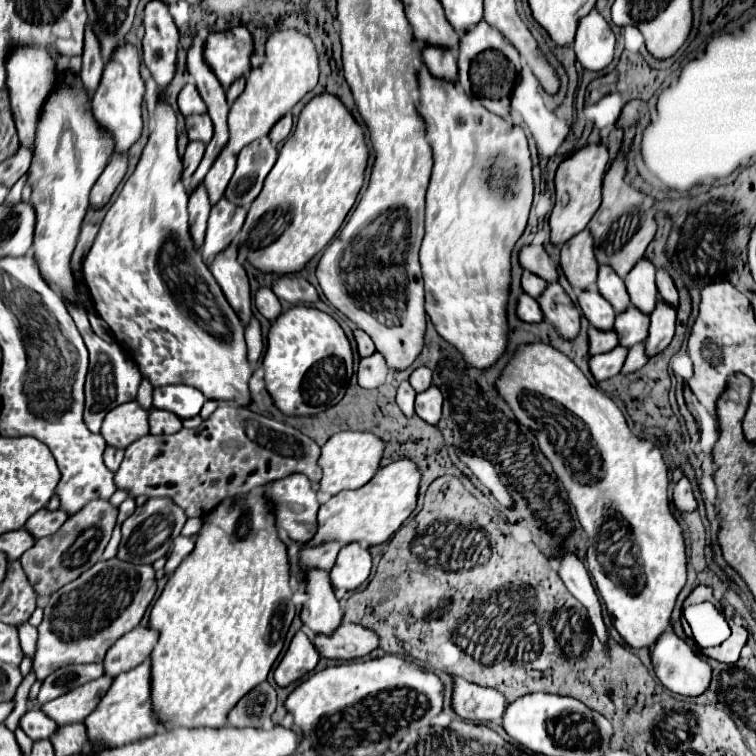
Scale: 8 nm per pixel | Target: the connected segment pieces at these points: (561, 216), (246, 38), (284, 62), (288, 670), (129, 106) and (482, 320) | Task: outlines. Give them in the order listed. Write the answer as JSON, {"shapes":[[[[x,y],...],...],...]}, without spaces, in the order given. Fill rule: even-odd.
{"shapes":[[[[589,144],[581,150],[577,150],[571,158],[567,158],[559,166],[557,176],[555,176],[555,188],[557,188],[555,208],[549,218],[551,242],[555,246],[563,246],[563,242],[567,242],[575,234],[579,234],[589,224],[589,220],[593,218],[597,208],[601,206],[601,184],[603,184],[607,160],[609,160],[609,154],[607,154],[605,146]]],[[[245,26],[207,36],[205,60],[225,90],[251,70],[251,54],[253,36]]],[[[283,30],[275,32],[267,40],[267,64],[263,68],[251,70],[247,76],[247,86],[243,94],[233,102],[229,110],[229,146],[235,154],[247,144],[251,144],[257,138],[263,138],[271,132],[271,126],[285,116],[309,90],[315,88],[319,78],[319,66],[317,66],[317,52],[309,36],[295,32],[295,30]]],[[[299,630],[293,636],[283,660],[275,670],[275,682],[279,686],[289,686],[291,682],[309,674],[317,666],[317,662],[319,662],[319,652],[313,640],[303,630]]],[[[123,44],[111,56],[111,62],[107,62],[107,66],[103,70],[101,84],[95,90],[95,96],[91,100],[91,112],[93,112],[99,128],[115,144],[113,152],[127,154],[129,148],[141,136],[141,126],[143,126],[143,120],[141,120],[141,100],[143,100],[143,92],[145,92],[145,84],[143,84],[143,78],[139,74],[139,54],[137,54],[135,46]]],[[[425,64],[417,70],[417,88],[413,94],[419,116],[425,122],[425,134],[433,150],[433,170],[427,190],[425,238],[421,244],[421,270],[425,280],[425,312],[435,330],[453,344],[475,368],[489,368],[507,344],[505,304],[511,282],[511,250],[525,230],[533,202],[531,158],[525,134],[519,126],[507,124],[491,114],[477,98],[459,90],[455,82],[435,78]]]]}

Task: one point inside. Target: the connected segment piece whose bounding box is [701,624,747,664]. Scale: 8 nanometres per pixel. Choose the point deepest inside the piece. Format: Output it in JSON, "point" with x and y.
{"point":[728,652]}

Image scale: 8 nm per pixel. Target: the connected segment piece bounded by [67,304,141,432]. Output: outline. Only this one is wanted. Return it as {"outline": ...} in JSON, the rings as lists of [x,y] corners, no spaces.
{"outline":[[[67,304],[67,308],[89,350],[89,372],[87,372],[87,382],[85,382],[85,424],[89,426],[89,430],[99,432],[101,422],[109,410],[113,410],[119,404],[135,400],[137,386],[141,382],[141,372],[137,364],[133,362],[133,358],[117,342],[111,344],[93,334],[89,320],[87,320],[87,312],[83,308],[73,306],[73,304]]]}

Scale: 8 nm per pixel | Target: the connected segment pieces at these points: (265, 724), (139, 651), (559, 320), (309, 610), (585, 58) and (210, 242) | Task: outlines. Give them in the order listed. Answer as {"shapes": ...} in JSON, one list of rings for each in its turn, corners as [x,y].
{"shapes":[[[[263,682],[245,694],[229,712],[229,726],[235,728],[269,728],[271,714],[277,706],[277,694],[269,682]]],[[[137,626],[131,632],[127,632],[125,636],[121,636],[107,650],[107,654],[103,658],[105,676],[117,678],[117,674],[139,666],[151,654],[155,640],[157,640],[157,634],[153,630],[149,630],[147,626]]],[[[557,282],[549,284],[537,302],[543,310],[545,320],[553,324],[559,338],[563,340],[577,338],[581,328],[581,316],[571,298],[567,296],[567,292],[561,288],[561,284]]],[[[309,570],[307,574],[307,592],[309,600],[303,604],[301,610],[301,620],[311,634],[333,634],[341,620],[343,620],[343,610],[333,594],[329,574],[321,570]]],[[[593,8],[579,20],[575,34],[575,52],[585,70],[603,70],[613,60],[615,34],[603,16]]],[[[227,198],[219,200],[211,208],[207,236],[205,236],[205,244],[201,250],[203,262],[207,266],[209,266],[209,260],[213,260],[217,254],[221,254],[221,250],[225,250],[229,244],[235,242],[243,222],[245,222],[245,216],[247,216],[247,210],[231,204]]]]}

